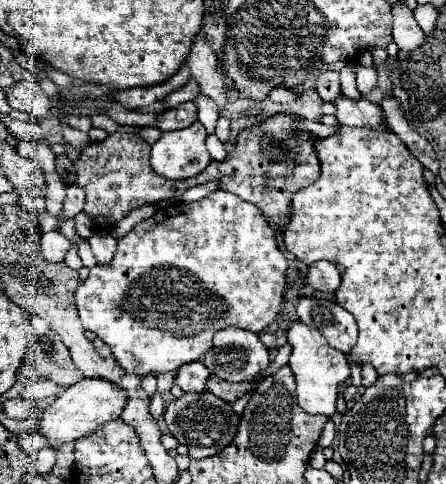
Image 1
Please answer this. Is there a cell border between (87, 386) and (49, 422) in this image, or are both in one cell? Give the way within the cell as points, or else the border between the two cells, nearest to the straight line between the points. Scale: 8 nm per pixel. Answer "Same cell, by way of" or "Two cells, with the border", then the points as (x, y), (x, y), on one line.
Same cell, by way of (58, 417)

